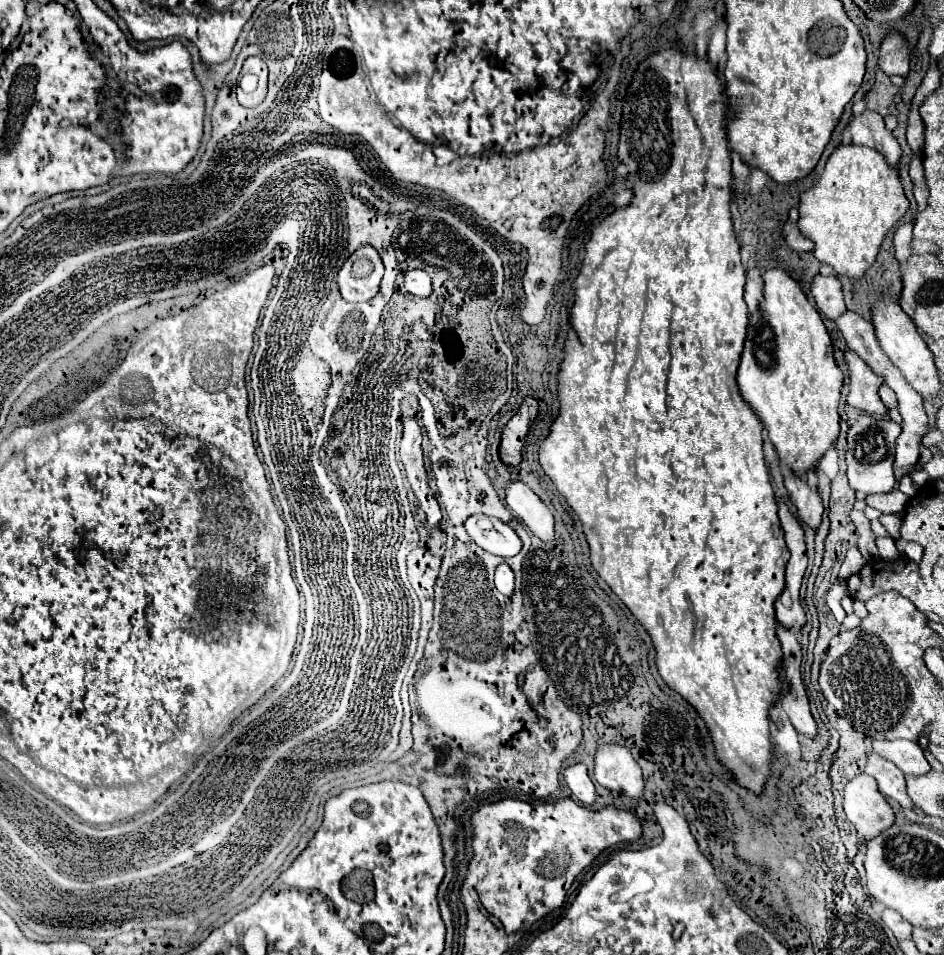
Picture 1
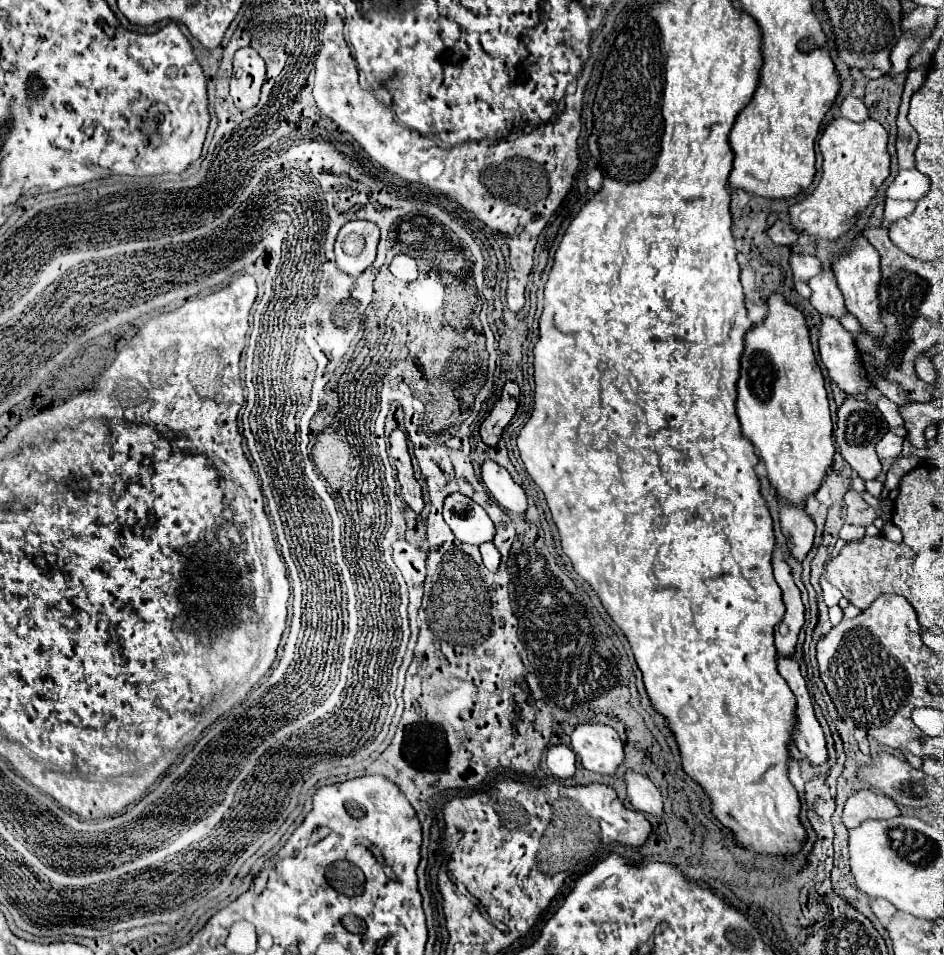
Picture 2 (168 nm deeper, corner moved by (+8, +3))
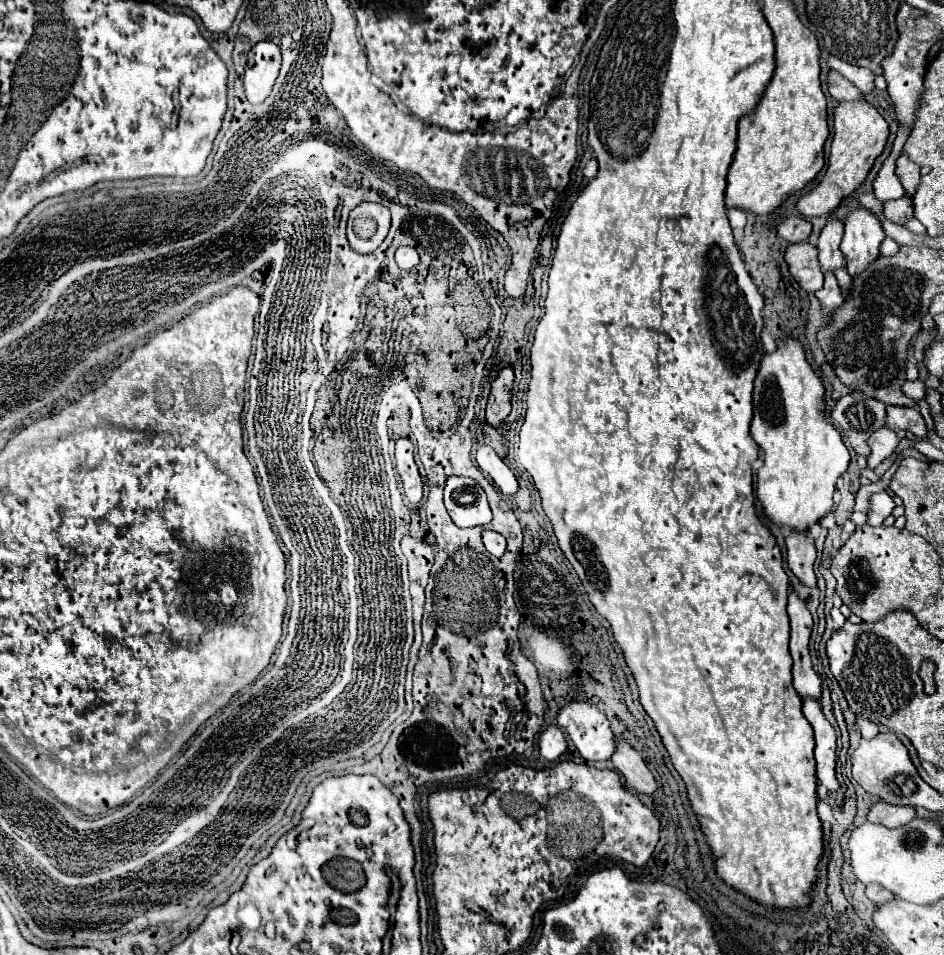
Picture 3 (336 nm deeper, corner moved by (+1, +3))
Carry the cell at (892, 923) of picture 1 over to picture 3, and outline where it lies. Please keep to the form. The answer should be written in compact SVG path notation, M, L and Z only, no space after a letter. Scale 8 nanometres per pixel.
M867 885L867 897L875 903L875 905L883 905L883 903L887 903L889 899L893 899L891 897L891 891L887 891L885 887L879 887L879 885Z

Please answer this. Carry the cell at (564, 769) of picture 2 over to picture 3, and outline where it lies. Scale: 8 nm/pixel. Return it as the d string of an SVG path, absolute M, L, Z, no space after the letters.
M547 725L541 729L539 751L547 761L557 761L567 751L567 741L557 725Z

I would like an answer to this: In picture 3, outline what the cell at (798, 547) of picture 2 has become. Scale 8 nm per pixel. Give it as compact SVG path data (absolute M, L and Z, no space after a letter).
M791 533L785 539L787 545L787 567L791 573L805 585L805 587L815 587L815 573L813 573L813 563L815 563L815 545L809 539L809 535L801 533Z

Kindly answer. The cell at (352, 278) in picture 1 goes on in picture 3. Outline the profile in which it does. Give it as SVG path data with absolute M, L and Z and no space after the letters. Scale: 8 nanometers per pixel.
M363 201L349 213L347 239L359 253L371 253L381 245L391 225L391 213L385 205Z

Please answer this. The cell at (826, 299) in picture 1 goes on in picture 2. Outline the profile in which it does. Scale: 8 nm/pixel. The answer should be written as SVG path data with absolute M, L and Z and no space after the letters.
M792 255L790 257L790 267L792 267L792 273L794 273L794 285L796 285L796 291L804 297L804 299L810 299L812 291L808 287L808 279L812 275L818 275L820 273L820 261L812 255Z

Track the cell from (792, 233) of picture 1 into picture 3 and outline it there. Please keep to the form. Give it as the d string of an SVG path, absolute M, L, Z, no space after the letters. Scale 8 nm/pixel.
M787 217L779 227L777 235L789 243L801 243L807 241L811 235L811 223L805 221L803 217Z

